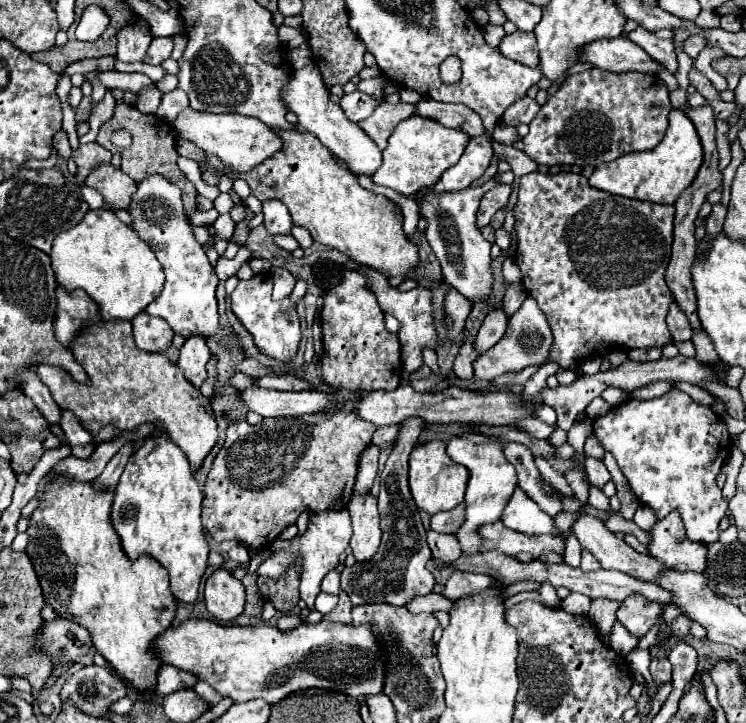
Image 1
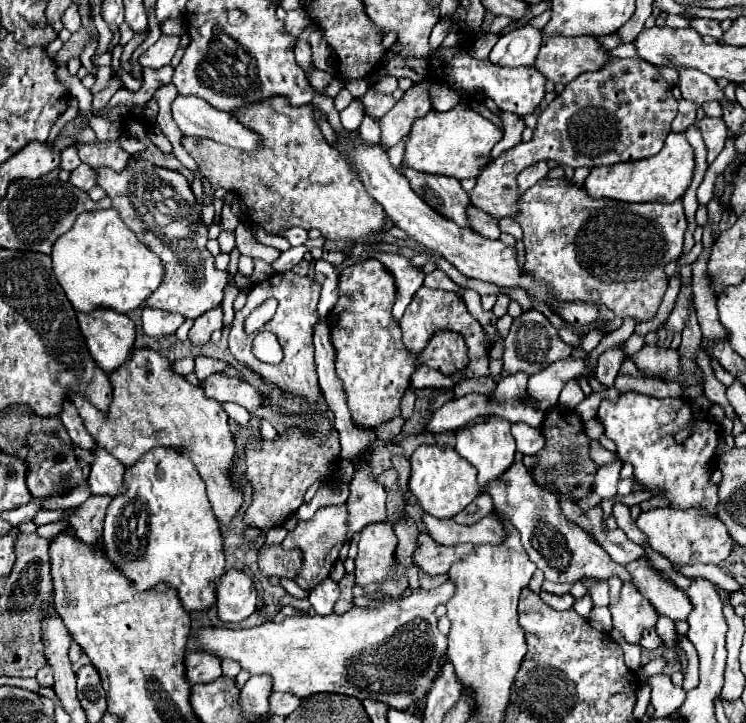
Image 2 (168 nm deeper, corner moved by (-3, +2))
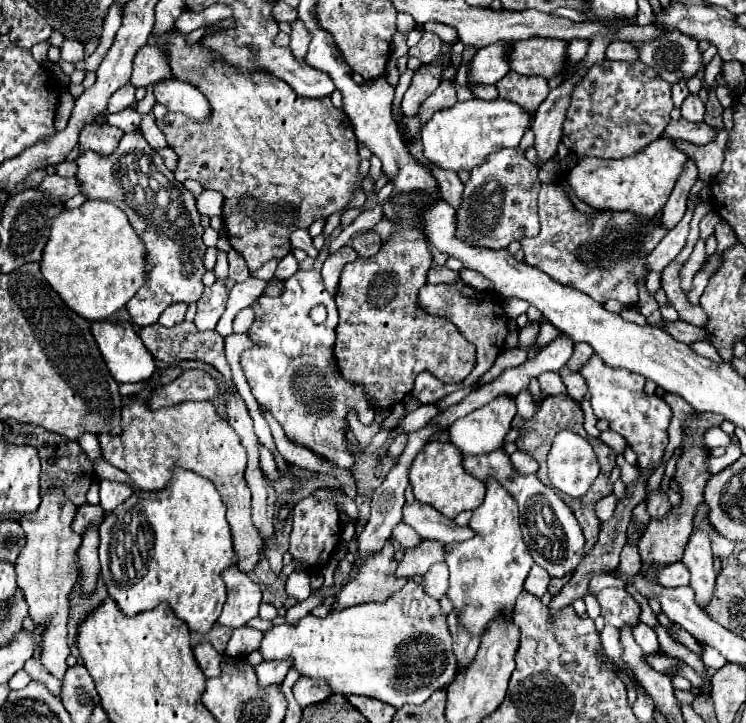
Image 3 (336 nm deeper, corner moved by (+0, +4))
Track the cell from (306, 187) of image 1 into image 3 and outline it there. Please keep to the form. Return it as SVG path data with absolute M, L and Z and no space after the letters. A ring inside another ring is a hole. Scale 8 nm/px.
M166 32L162 38L158 38L158 44L164 44L168 42L170 44L170 68L172 68L172 74L176 80L184 80L184 82L190 82L194 84L196 88L200 88L200 92L208 98L210 106L212 106L212 116L208 122L194 122L190 118L186 118L184 114L166 114L162 120L158 120L158 128L162 130L162 134L166 136L166 142L170 148L174 148L174 152L178 154L180 162L178 162L178 168L174 172L176 180L184 182L188 178L200 182L206 190L218 190L224 194L224 212L222 212L222 218L226 222L226 228L228 228L228 242L230 246L240 252L248 264L248 268L260 268L262 264L266 264L270 258L282 258L282 254L286 254L290 250L290 240L288 236L292 234L292 228L308 228L314 220L318 218L324 218L328 220L332 214L342 214L348 210L350 202L354 200L354 192L356 192L356 184L360 180L360 156L358 156L358 140L352 132L352 126L348 122L348 116L344 114L344 110L338 110L332 106L330 98L300 98L296 92L292 92L290 86L286 86L286 82L280 82L278 78L272 78L270 74L266 72L248 72L248 70L238 70L238 68L232 68L228 66L226 62L220 62L218 58L214 58L206 48L202 48L198 42L194 46L188 46L186 44L186 38L184 34L170 34Z

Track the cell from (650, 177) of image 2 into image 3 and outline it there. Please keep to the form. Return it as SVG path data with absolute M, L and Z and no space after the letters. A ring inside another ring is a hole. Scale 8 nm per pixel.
M662 136L632 158L620 158L620 160L580 158L578 164L564 174L562 186L570 186L580 200L584 200L588 206L596 210L602 208L630 210L638 216L652 218L656 212L664 208L686 162L688 154L678 150L672 138Z

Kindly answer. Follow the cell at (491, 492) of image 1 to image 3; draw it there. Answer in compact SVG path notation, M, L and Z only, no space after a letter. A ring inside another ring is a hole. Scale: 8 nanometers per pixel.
M500 396L496 400L492 400L490 404L470 412L468 416L456 420L448 432L450 432L450 442L454 446L458 446L458 450L464 456L480 456L480 454L490 454L494 450L500 450L504 446L504 438L510 430L512 418L516 416L516 402L508 396Z

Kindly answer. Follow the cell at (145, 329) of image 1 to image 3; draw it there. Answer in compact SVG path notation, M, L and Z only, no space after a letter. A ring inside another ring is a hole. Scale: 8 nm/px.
M176 304L176 306L170 306L168 310L164 310L164 314L160 314L160 318L158 318L158 324L162 324L162 326L176 326L176 324L180 324L182 320L184 320L184 314L186 314L186 304Z

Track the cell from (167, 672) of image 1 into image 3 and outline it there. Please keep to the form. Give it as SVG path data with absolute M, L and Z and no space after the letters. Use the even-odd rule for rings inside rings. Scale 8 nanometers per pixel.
M202 642L194 648L194 658L198 662L198 666L202 668L206 678L214 678L220 676L220 662L222 662L222 654L218 654L210 642Z

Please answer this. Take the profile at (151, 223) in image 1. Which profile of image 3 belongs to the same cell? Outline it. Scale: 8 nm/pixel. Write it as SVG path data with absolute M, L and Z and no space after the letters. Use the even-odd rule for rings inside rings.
M136 130L124 134L116 152L106 158L94 152L84 152L76 158L76 164L76 178L80 178L82 194L110 202L124 210L132 228L146 244L150 280L126 304L132 320L138 326L148 326L154 324L158 316L176 302L198 302L200 294L204 292L202 276L206 274L206 268L202 258L206 246L200 238L204 228L196 210L196 198L184 188L182 182L174 178L174 172L164 166L164 160L148 146L148 142L142 138L142 132Z

